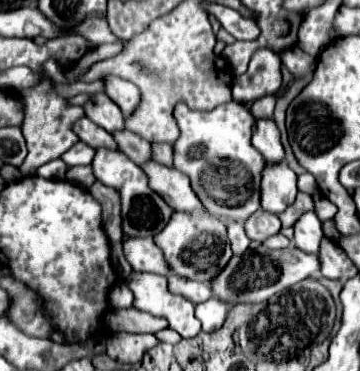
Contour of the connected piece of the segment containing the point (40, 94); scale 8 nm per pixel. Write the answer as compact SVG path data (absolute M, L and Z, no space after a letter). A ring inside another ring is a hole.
M44 78L34 88L22 90L20 96L24 98L24 122L21 124L21 131L24 138L28 138L28 156L22 164L22 174L33 176L40 166L60 158L66 150L72 148L72 144L78 142L78 136L72 132L72 122L84 116L84 112L80 106L72 106L67 100L54 94L50 78Z

